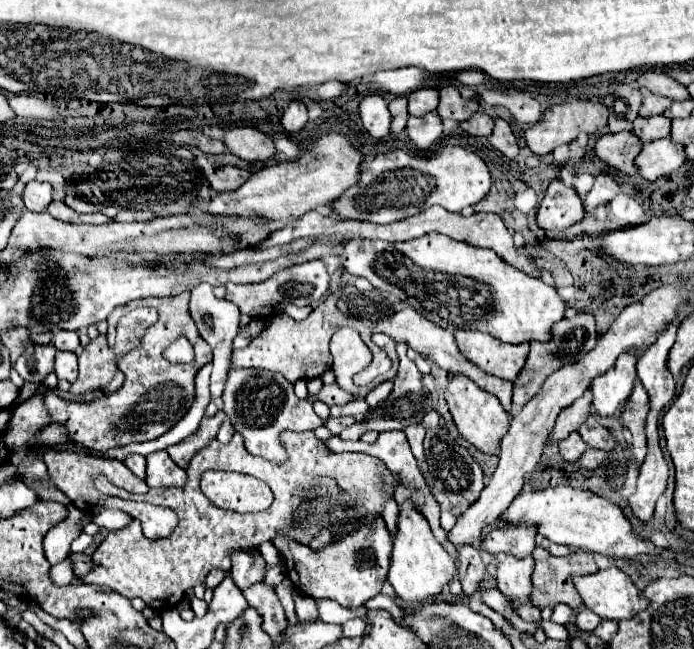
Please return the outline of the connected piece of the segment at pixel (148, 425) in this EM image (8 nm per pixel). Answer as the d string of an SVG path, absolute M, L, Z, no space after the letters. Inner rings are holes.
M183 291L181 295L175 295L175 297L145 297L145 299L137 299L137 301L115 307L113 313L107 317L109 321L107 341L111 347L115 345L117 321L121 317L121 311L127 311L127 307L129 309L155 307L159 311L159 321L145 331L145 337L133 351L117 359L118 369L125 373L123 387L115 393L105 393L103 397L91 403L65 401L53 393L43 395L45 409L51 421L67 429L69 441L75 441L77 445L91 449L95 453L105 453L111 447L123 447L129 443L151 441L167 433L181 419L181 415L185 415L189 407L193 405L195 373L205 364L211 363L213 359L211 347L205 343L205 339L201 339L189 315L189 291ZM179 335L187 337L195 349L195 359L185 365L173 365L161 357L163 349Z

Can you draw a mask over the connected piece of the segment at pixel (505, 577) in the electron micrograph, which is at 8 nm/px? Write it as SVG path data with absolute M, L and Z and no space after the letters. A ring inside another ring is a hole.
M503 555L497 563L497 587L503 595L511 597L517 605L519 617L529 623L541 621L541 611L529 603L531 593L531 573L533 573L533 557L517 559L513 555Z

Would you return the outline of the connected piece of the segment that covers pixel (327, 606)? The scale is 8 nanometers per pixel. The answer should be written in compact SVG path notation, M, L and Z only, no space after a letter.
M315 599L315 605L317 605L317 611L319 611L317 619L321 619L325 623L339 623L339 625L343 625L345 621L349 621L353 617L359 617L359 615L365 617L365 613L367 613L365 607L359 607L355 611L347 611L345 607L341 609L337 603L325 601L325 599Z

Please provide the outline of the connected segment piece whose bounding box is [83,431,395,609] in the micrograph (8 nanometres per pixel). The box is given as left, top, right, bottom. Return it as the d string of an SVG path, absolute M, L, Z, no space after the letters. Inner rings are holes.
M283 431L281 443L287 451L285 463L273 463L263 457L255 457L255 455L247 453L239 433L235 433L227 445L221 445L217 439L209 441L209 445L203 447L201 451L197 451L197 455L191 459L191 463L187 467L187 483L183 487L157 487L157 489L149 489L143 495L143 501L149 501L151 505L163 505L163 507L177 511L179 525L173 529L173 533L165 539L147 539L141 531L139 521L133 521L129 527L125 527L117 533L109 533L105 537L105 541L99 545L99 549L93 553L93 561L97 563L97 571L93 571L93 575L85 575L83 581L95 583L95 585L107 585L109 589L113 589L115 593L119 593L127 599L141 597L147 603L147 607L153 607L153 609L159 609L159 601L167 601L171 605L177 605L183 599L187 589L205 581L205 577L211 569L217 567L217 569L229 571L229 567L231 567L229 553L231 551L259 549L261 543L273 541L273 535L277 531L291 535L291 539L305 543L313 549L321 549L325 543L331 543L333 539L337 539L339 535L349 531L349 529L345 529L345 521L373 523L373 519L377 515L381 515L385 499L391 497L395 491L395 479L393 479L391 471L379 459L375 459L371 455L331 453L323 445L323 441L319 441L313 435L313 431L303 431L303 433ZM207 469L235 471L235 473L251 475L255 479L265 481L275 497L271 507L261 513L237 513L237 511L229 511L229 509L221 509L221 507L213 505L199 489L201 473L205 473Z

